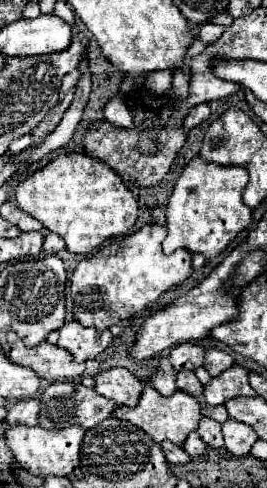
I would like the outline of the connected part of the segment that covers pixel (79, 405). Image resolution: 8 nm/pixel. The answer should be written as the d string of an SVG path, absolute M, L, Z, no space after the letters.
M66 381L66 383L50 383L44 393L40 393L40 413L38 413L38 425L42 429L64 429L70 425L82 425L84 429L96 427L100 421L108 419L112 409L116 407L114 401L98 395L94 389L84 387L82 383Z

